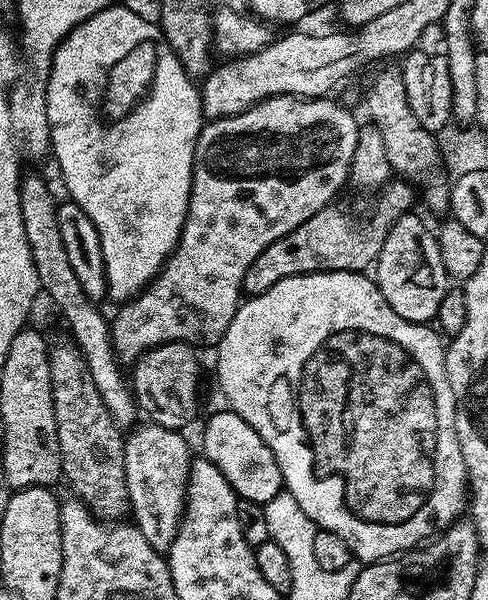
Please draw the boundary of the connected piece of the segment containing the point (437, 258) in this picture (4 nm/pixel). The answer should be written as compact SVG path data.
M417 212L404 214L390 228L381 255L375 263L375 281L381 295L395 308L403 320L432 323L439 312L443 296L451 289L451 279L443 268L443 256L439 252L437 235L425 227Z

